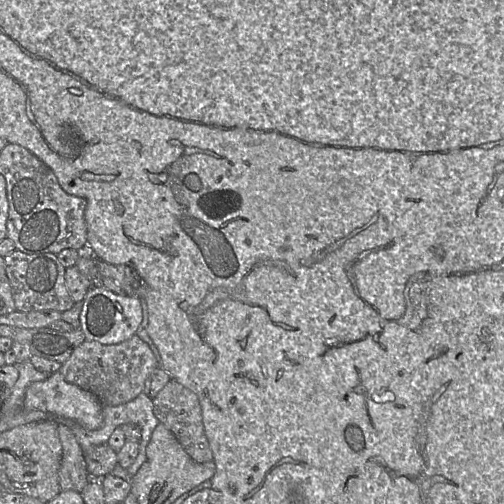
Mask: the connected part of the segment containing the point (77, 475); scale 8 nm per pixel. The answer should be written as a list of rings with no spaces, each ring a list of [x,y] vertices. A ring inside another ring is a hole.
[[[58,424],[58,435],[62,444],[60,488],[62,491],[73,490],[80,493],[91,478],[87,471],[83,450],[70,427]]]

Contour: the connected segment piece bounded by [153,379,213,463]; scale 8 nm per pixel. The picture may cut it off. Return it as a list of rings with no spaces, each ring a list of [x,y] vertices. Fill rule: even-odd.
[[[170,379],[153,399],[153,413],[160,423],[172,432],[186,453],[195,462],[213,461],[213,453],[204,430],[200,401],[194,392],[178,381]]]

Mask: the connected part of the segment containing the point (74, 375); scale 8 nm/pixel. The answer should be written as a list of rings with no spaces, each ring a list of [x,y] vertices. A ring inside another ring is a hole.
[[[134,334],[118,344],[101,344],[86,339],[74,349],[59,372],[67,382],[94,394],[102,405],[117,406],[143,392],[145,380],[157,367],[150,347]]]

